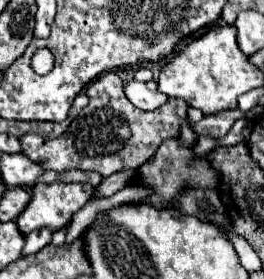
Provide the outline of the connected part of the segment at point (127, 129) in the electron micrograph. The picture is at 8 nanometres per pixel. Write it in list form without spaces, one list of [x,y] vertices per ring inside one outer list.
[[[105,72],[99,78],[95,78],[85,94],[89,96],[89,104],[81,110],[81,114],[69,124],[63,136],[59,138],[47,138],[39,134],[23,134],[19,138],[21,142],[21,154],[25,154],[31,162],[39,164],[43,170],[93,170],[101,176],[111,176],[121,170],[139,168],[141,164],[149,162],[157,148],[173,136],[179,136],[181,124],[187,122],[193,132],[199,136],[209,138],[225,138],[235,120],[247,118],[245,112],[239,108],[229,112],[219,112],[213,116],[203,116],[199,122],[187,120],[187,104],[180,98],[169,97],[168,101],[160,109],[144,112],[135,108],[123,92],[123,80],[115,72]]]

